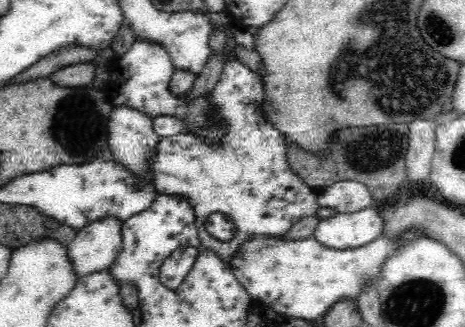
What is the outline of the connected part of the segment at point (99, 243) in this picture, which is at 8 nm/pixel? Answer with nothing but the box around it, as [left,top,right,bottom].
[68,218,122,276]

